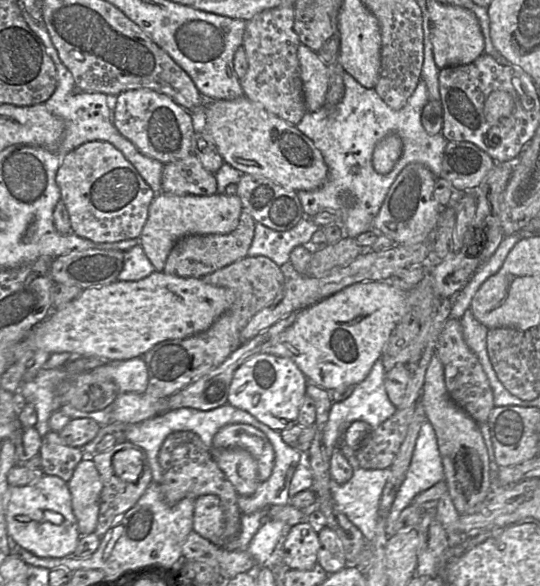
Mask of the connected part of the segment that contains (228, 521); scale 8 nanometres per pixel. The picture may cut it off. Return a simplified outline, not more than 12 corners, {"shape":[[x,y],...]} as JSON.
{"shape":[[192,431],[169,434],[158,454],[170,507],[216,495],[224,538],[241,530],[239,494]]}

